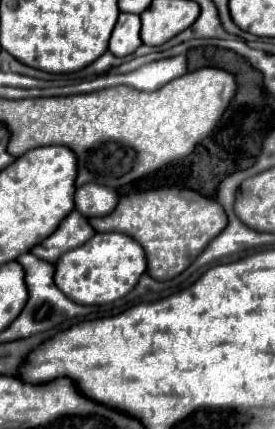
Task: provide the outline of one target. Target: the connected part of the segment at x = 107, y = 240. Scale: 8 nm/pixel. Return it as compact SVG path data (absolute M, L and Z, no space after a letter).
M95 233L85 245L69 251L55 263L55 285L75 303L105 305L127 295L145 269L145 253L137 241L123 233Z

